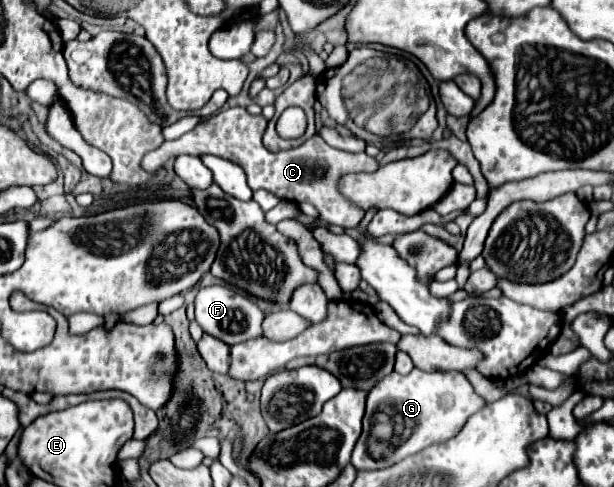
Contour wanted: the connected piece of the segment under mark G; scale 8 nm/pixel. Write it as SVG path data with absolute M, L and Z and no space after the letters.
M413 368L407 376L391 372L367 394L363 434L355 444L351 464L357 470L379 470L401 462L419 450L453 438L469 416L485 406L461 372L423 372Z

